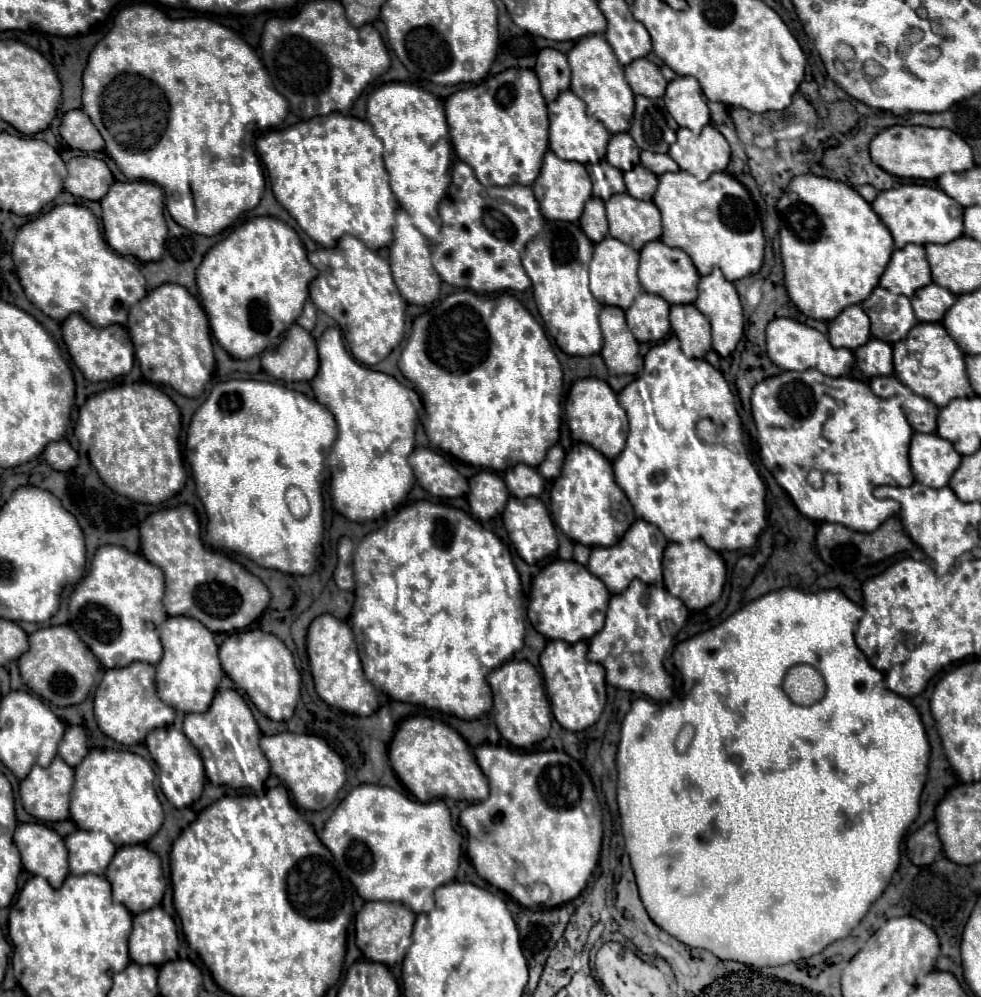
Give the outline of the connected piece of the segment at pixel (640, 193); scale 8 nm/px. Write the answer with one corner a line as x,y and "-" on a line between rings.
641,164
633,166
629,172
623,174
627,192
637,200
653,200
653,194
657,190
657,176
643,168

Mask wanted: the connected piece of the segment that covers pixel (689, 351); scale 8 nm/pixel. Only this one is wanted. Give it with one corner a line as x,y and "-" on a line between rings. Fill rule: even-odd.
693,304
671,306
671,330
689,358
703,358
711,350
711,326

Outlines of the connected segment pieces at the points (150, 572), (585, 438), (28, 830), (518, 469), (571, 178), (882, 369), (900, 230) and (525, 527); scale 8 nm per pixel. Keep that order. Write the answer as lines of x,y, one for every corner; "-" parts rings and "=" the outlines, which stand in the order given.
101,546
93,556
91,570
69,596
69,626
93,648
103,668
123,668
137,660
155,666
163,652
159,624
167,618
161,602
163,592
161,568
121,546
=
597,378
577,380
571,386
565,402
565,416
573,438
585,444
593,444
593,448
597,448
597,452
601,452
607,460
615,460
625,448
625,432
629,430
627,416
617,402
617,394
607,386
607,382
=
19,824
13,842
21,852
23,868
43,876
53,888
59,888
69,874
67,848
63,838
45,824
=
517,464
509,468
503,476
509,492
517,498
527,498
527,496
541,496
543,492
543,476
535,470
529,468
527,464
=
547,150
541,174
533,184
533,192
541,204
541,212
547,220
575,222
575,220
579,220
579,216
583,212
585,200
589,200
589,196
591,196
591,180
589,180
589,174
583,164
561,160
551,150
=
871,338
867,344
855,350
857,368
867,376
891,376
893,374
893,348
883,340
=
901,184
881,192
871,206
889,228
895,248
903,248
907,244
947,244
949,240
963,236
963,206
957,204
957,208
953,208
955,200
939,188
925,184
=
509,498
507,508
503,512
503,524
509,532
509,538
517,550
517,554
527,562
535,564
547,556
551,556
557,550
557,532
553,526
553,520
545,508
545,504
539,498
529,498
529,500
517,500

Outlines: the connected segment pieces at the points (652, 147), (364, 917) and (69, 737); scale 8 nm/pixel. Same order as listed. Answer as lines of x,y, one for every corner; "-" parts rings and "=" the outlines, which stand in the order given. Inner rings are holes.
635,96
635,116
629,134
641,150
665,154
675,142
677,128
679,124
667,112
663,98
=
367,902
363,910
355,918
357,928
357,948
369,962
395,966
403,960
409,944
411,944
411,930
413,930
415,914
397,902
=
69,726
65,730
65,736
59,744
59,756
71,766
75,768
87,754
87,738
85,738
85,730
81,726

